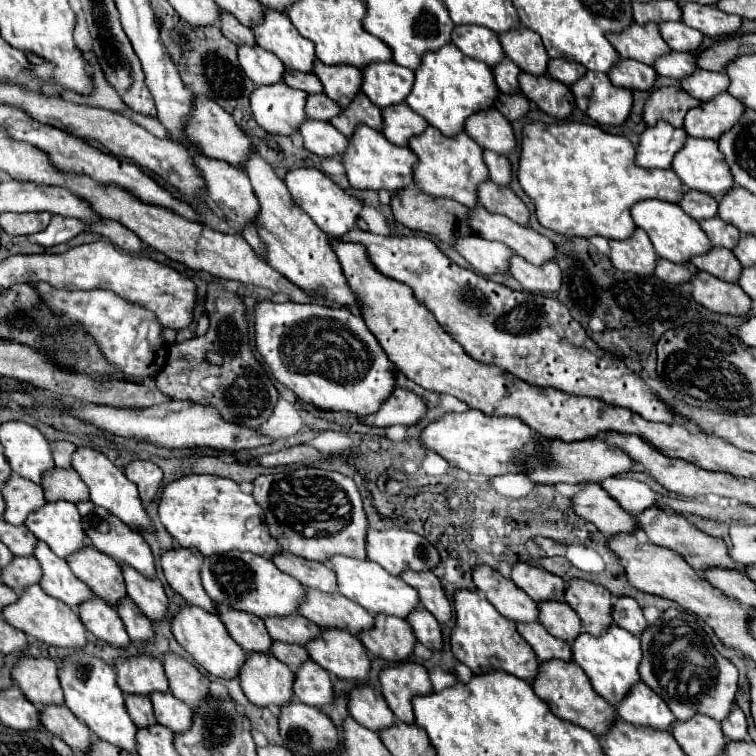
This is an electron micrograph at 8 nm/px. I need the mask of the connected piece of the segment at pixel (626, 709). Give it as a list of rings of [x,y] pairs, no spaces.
[[[638,683],[616,705],[616,711],[626,723],[658,731],[670,731],[672,723],[676,721],[672,711],[666,707],[666,703],[644,683]]]

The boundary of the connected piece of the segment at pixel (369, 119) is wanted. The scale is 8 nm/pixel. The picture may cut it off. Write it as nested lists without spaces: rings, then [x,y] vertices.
[[[358,93],[358,95],[352,99],[350,107],[344,109],[342,115],[334,117],[330,123],[332,123],[340,133],[344,133],[346,137],[352,137],[354,131],[356,131],[356,127],[360,127],[360,125],[372,127],[372,129],[376,129],[376,131],[382,131],[382,127],[384,127],[382,111],[380,111],[374,103],[370,103],[370,99],[366,99],[366,95],[362,95],[362,93]]]

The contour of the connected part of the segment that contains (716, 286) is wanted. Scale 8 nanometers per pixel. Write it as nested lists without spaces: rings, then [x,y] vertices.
[[[698,273],[690,281],[694,285],[692,297],[714,313],[744,317],[752,309],[752,299],[734,283],[724,283],[714,275]]]

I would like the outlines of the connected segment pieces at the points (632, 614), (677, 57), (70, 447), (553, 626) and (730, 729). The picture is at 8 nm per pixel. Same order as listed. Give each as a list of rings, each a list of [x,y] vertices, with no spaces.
[[[620,597],[620,599],[614,599],[614,605],[612,605],[612,617],[614,617],[614,623],[634,635],[640,635],[648,623],[642,615],[642,609],[640,605],[630,599],[630,597]]]
[[[672,51],[664,57],[660,57],[656,63],[654,63],[654,69],[658,75],[664,75],[664,77],[674,77],[674,79],[684,79],[684,77],[690,77],[694,71],[698,71],[698,63],[696,63],[696,55],[692,53],[678,53],[678,51]]]
[[[56,441],[52,443],[52,453],[56,467],[60,469],[70,469],[72,467],[72,453],[76,451],[76,445],[70,441]]]
[[[564,601],[540,603],[540,619],[538,621],[546,627],[546,631],[550,635],[554,635],[562,641],[568,641],[568,643],[572,643],[582,633],[578,615]]]
[[[738,705],[730,711],[730,715],[722,721],[722,731],[730,741],[748,741],[748,723],[746,715]]]

